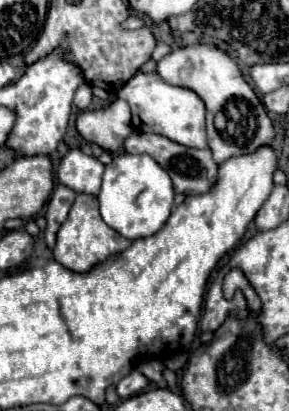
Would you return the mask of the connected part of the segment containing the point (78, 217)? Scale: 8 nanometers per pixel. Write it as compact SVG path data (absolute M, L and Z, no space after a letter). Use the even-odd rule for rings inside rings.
M80 193L70 209L66 223L62 223L62 227L58 231L54 259L74 273L88 273L92 267L104 263L108 257L122 253L128 245L130 245L130 241L122 239L122 235L118 235L114 229L110 229L102 221L100 211L98 211L98 197Z

